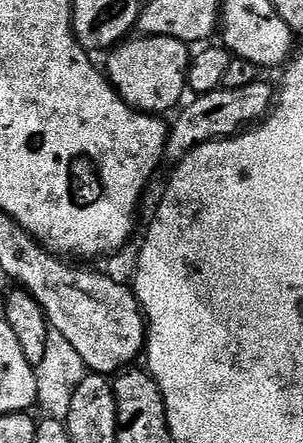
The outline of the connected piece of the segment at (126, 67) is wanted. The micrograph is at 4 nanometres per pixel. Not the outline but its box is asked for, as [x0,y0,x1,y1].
[107,35,190,115]

